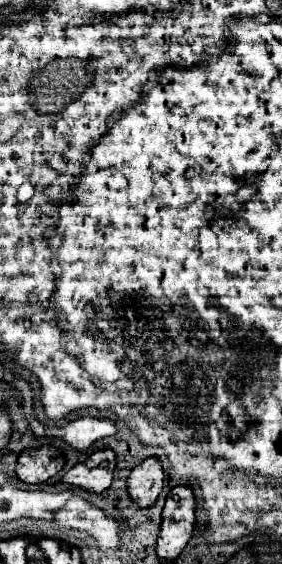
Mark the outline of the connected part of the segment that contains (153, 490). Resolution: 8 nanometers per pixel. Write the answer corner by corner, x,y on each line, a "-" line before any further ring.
155,456
145,458
139,466
133,468
129,476
129,496
139,504
139,508
147,508
159,496
163,480
165,470
161,466
161,460

